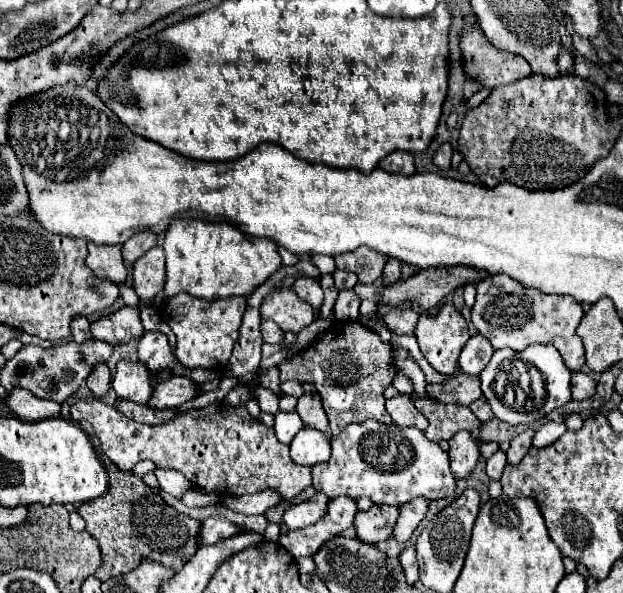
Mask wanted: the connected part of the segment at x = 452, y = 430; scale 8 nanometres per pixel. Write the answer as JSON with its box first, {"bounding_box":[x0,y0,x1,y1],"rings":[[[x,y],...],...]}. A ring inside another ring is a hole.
{"bounding_box":[414,399,480,443],"rings":[[[414,399],[414,405],[430,421],[424,435],[434,443],[438,443],[440,439],[448,441],[458,431],[462,431],[462,429],[472,431],[474,427],[480,425],[476,415],[464,405],[430,403],[428,399]]]}

